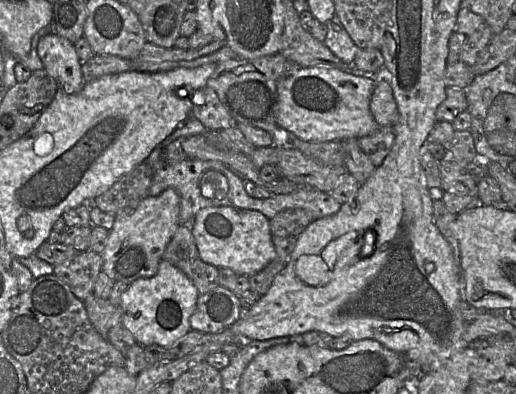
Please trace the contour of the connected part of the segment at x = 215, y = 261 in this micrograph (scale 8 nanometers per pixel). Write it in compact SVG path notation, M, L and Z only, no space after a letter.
M229 206L207 207L196 214L191 232L202 261L249 277L261 271L275 258L269 220L256 210Z

